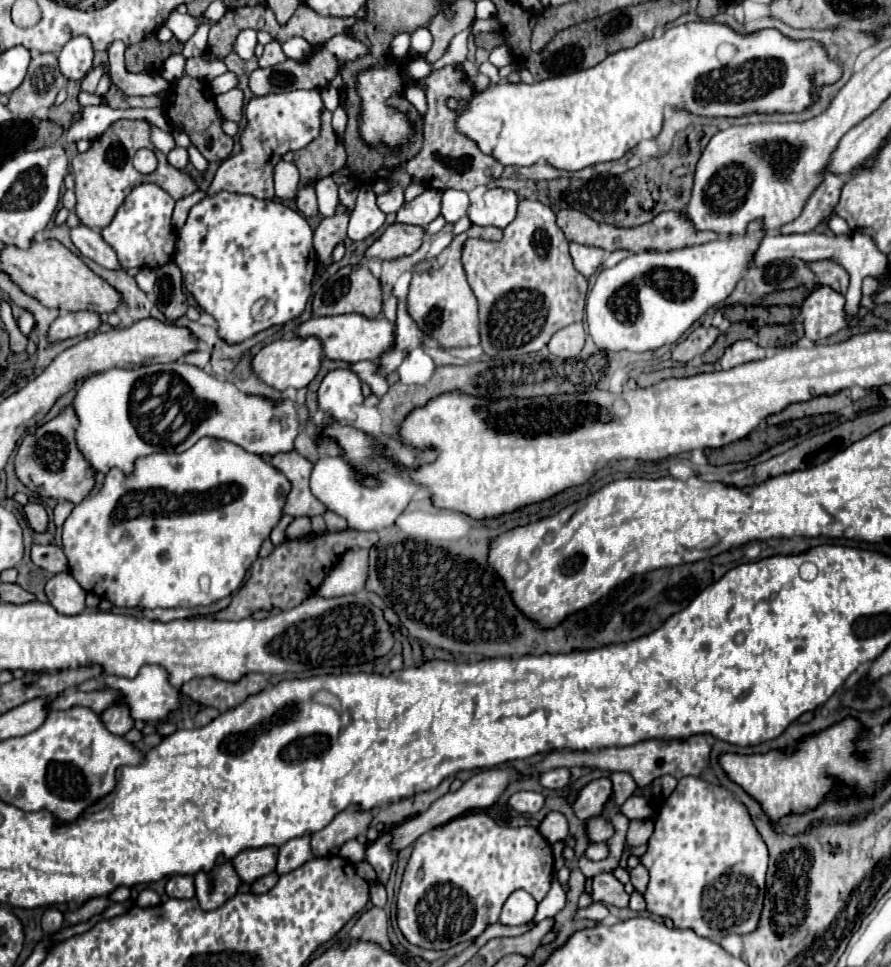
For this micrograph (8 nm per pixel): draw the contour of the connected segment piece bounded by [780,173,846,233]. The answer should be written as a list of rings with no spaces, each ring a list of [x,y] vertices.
[[[828,173],[824,183],[812,193],[812,197],[808,199],[802,215],[784,225],[780,229],[780,233],[808,233],[812,231],[816,225],[820,225],[822,221],[828,221],[834,213],[834,207],[840,199],[840,191],[844,187],[844,177],[836,175],[836,173]]]

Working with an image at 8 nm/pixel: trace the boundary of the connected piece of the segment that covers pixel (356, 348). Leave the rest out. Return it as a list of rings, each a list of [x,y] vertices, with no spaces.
[[[336,315],[336,317],[312,317],[298,329],[300,337],[316,335],[324,345],[324,355],[334,361],[356,363],[362,359],[378,361],[386,351],[394,347],[394,323],[386,317],[368,319],[362,315]]]

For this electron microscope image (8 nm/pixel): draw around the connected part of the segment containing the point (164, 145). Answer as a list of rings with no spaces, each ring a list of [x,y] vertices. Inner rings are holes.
[[[152,127],[152,143],[156,149],[160,149],[162,153],[170,153],[174,149],[174,139],[170,133],[158,129],[158,127]]]

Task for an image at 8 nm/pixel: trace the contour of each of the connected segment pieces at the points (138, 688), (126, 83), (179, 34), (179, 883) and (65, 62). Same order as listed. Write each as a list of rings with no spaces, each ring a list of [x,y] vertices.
[[[158,665],[142,667],[136,679],[120,679],[114,675],[106,675],[104,679],[92,679],[92,681],[84,681],[82,685],[78,685],[78,689],[82,689],[82,691],[96,691],[96,689],[106,689],[106,687],[122,691],[126,697],[124,703],[130,705],[130,715],[140,721],[164,721],[172,711],[180,709],[180,705],[182,705],[180,691],[170,683],[168,671],[164,671]]]
[[[112,43],[108,47],[108,59],[110,59],[110,69],[108,75],[116,87],[120,87],[126,95],[156,95],[160,91],[166,91],[170,87],[168,81],[164,81],[160,75],[134,75],[126,71],[124,63],[124,43]]]
[[[177,10],[172,12],[172,15],[166,19],[166,23],[164,23],[172,33],[174,33],[174,37],[178,39],[178,41],[182,41],[182,43],[186,43],[194,33],[196,33],[196,29],[198,29],[198,19],[194,19],[192,15],[180,15]]]
[[[192,875],[170,877],[166,883],[166,893],[168,897],[178,897],[178,899],[194,897],[194,877]]]
[[[80,35],[62,47],[58,55],[58,67],[68,81],[78,81],[92,69],[92,57],[92,45],[88,39],[84,39],[84,35]]]

